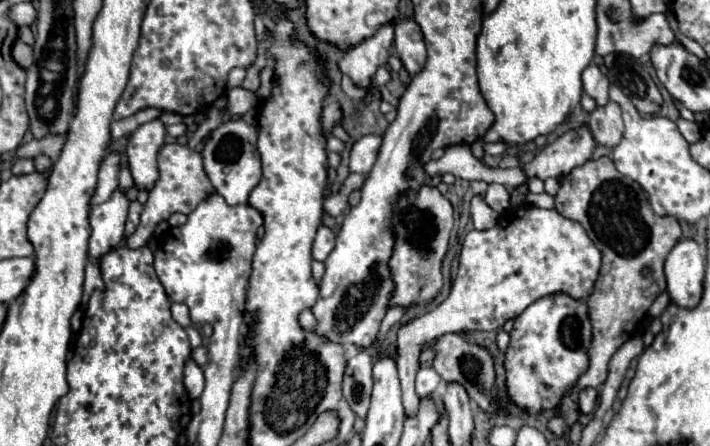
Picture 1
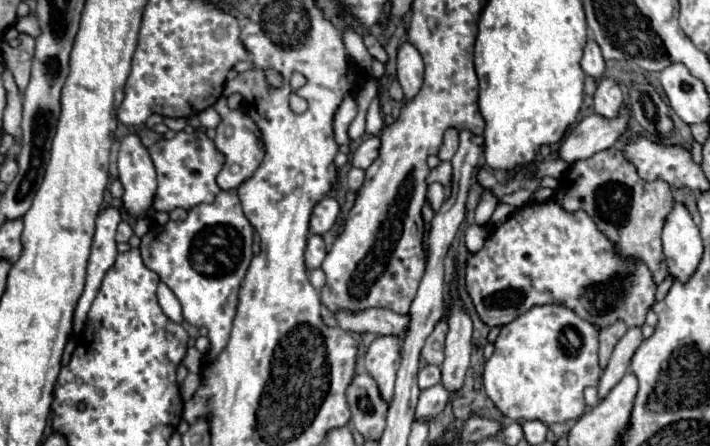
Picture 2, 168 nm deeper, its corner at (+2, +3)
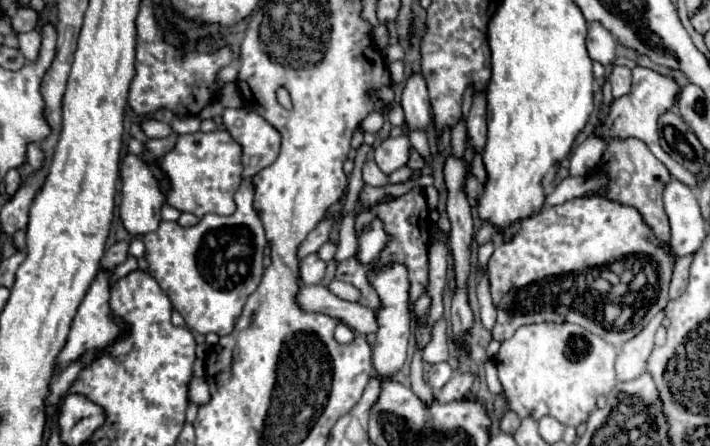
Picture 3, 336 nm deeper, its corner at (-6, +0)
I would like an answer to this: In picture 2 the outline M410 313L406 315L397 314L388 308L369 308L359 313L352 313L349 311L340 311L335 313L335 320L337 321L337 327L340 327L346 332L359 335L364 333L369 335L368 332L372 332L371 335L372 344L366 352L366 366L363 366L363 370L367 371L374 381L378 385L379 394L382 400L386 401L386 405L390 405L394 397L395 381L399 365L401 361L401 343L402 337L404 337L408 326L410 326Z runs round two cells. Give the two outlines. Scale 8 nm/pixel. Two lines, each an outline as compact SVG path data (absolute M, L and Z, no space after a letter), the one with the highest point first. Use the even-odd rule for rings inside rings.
M369 308L359 313L340 311L335 313L337 327L346 332L359 335L364 333L372 337L397 336L404 337L408 326L410 326L410 313L406 315L397 314L388 308Z
M376 336L372 340L374 342L366 352L366 366L363 366L363 370L374 378L379 394L388 406L394 397L402 339L397 336Z

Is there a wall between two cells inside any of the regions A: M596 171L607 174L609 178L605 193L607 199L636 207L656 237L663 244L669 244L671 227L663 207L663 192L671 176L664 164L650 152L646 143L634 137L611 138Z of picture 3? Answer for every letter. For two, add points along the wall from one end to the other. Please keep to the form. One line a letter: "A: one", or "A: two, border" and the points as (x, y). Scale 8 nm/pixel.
A: one

